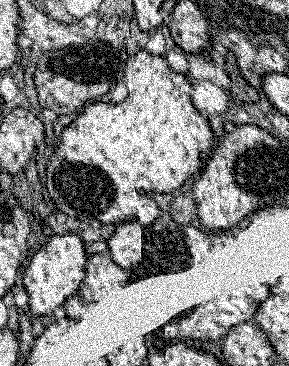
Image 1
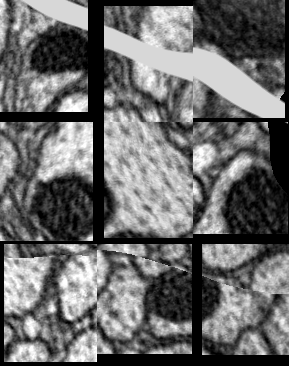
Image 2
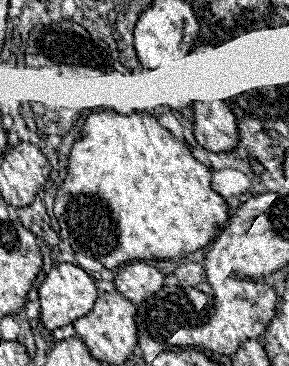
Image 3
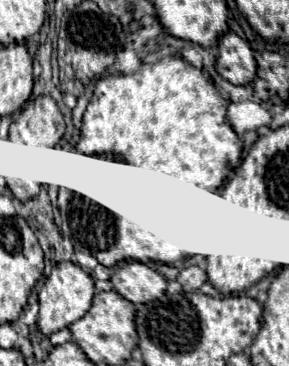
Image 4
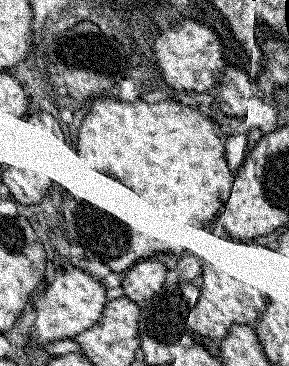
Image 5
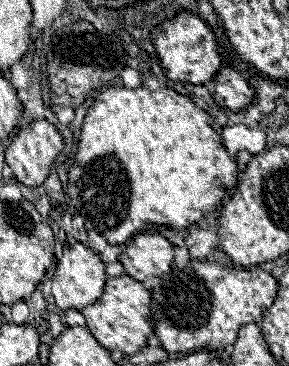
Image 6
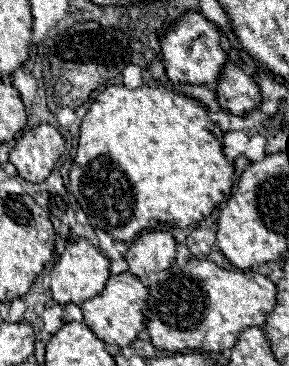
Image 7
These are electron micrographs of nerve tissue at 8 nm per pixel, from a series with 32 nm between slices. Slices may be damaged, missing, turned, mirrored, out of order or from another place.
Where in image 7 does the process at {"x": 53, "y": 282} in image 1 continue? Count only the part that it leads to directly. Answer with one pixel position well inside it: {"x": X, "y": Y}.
{"x": 83, "y": 272}

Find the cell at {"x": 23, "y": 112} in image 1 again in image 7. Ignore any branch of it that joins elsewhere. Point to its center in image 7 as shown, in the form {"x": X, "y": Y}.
{"x": 35, "y": 156}

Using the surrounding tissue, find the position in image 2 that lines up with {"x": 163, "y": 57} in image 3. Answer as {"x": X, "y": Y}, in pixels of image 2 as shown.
{"x": 159, "y": 84}

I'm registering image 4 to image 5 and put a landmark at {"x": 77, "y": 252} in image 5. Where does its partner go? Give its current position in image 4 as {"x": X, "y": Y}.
{"x": 70, "y": 246}

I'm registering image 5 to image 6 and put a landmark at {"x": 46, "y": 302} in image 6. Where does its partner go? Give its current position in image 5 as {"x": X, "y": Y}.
{"x": 28, "y": 335}

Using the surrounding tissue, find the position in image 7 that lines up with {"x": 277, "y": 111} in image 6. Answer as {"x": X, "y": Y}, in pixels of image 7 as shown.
{"x": 278, "y": 112}

